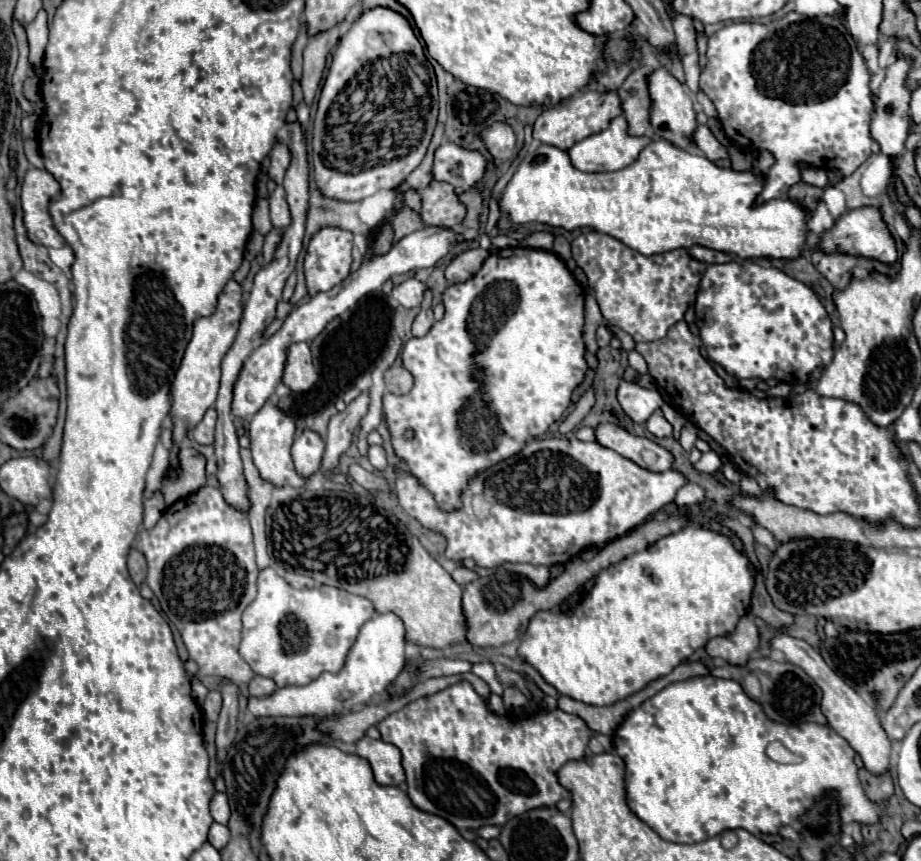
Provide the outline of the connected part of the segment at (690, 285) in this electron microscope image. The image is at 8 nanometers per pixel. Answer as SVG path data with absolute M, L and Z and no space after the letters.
M600 231L578 235L572 241L572 257L584 269L604 319L630 333L634 341L662 339L674 323L682 321L688 305L696 299L698 283L706 271L706 265L686 249L646 257Z

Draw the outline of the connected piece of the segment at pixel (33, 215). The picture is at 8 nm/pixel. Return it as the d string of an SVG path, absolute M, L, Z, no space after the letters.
M30 169L22 183L22 209L28 239L44 247L62 247L66 241L56 231L50 217L50 201L60 195L58 181L42 169Z

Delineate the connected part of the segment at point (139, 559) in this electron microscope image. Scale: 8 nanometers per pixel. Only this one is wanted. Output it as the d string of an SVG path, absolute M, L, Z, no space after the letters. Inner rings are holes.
M132 549L130 555L128 555L128 571L130 571L132 581L140 587L140 583L146 579L146 559L136 549Z

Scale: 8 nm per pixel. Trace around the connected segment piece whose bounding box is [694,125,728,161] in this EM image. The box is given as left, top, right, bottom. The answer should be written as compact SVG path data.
M698 125L696 133L694 133L694 139L696 139L698 149L700 149L710 161L728 157L728 149L712 135L712 131L710 131L706 125Z

